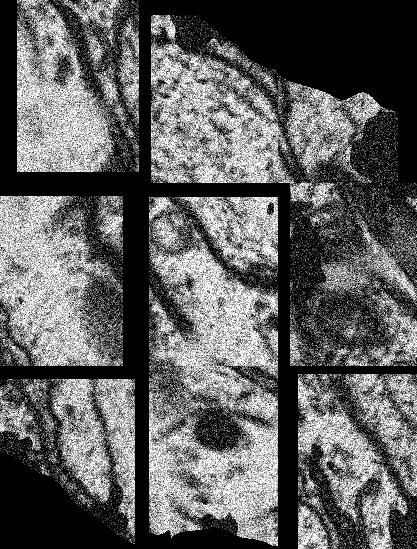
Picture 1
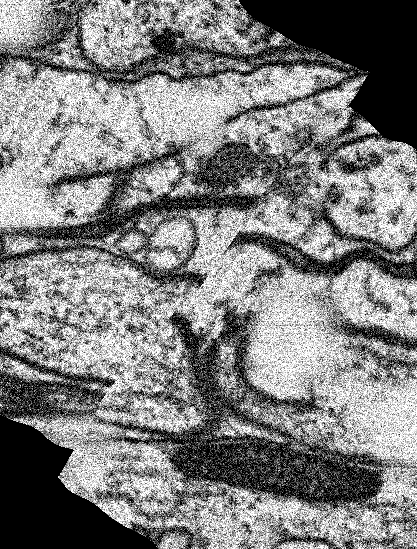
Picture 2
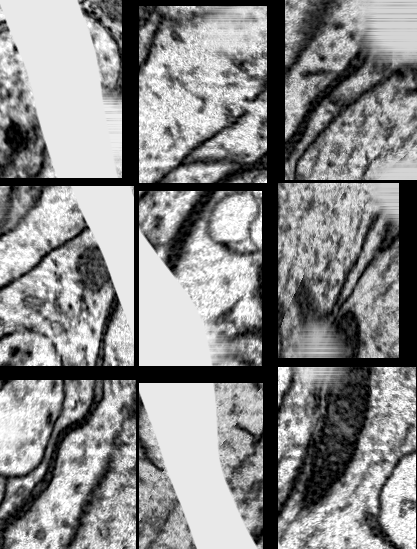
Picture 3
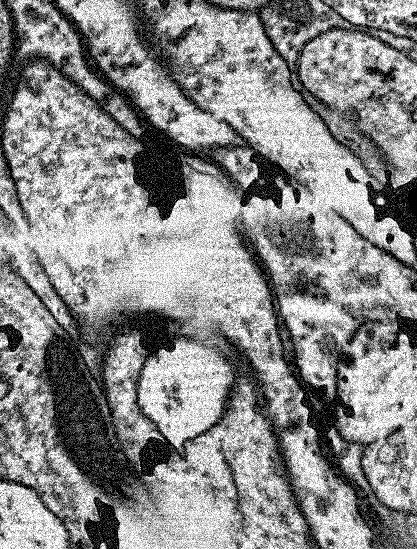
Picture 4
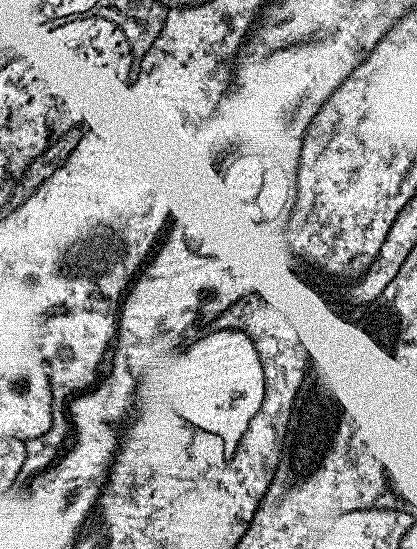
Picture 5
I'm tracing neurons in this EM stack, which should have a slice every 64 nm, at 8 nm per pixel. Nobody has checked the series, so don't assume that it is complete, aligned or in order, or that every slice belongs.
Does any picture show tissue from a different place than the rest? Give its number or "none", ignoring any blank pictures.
none

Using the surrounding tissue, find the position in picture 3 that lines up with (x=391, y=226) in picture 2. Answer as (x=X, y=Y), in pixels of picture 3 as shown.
(x=29, y=447)

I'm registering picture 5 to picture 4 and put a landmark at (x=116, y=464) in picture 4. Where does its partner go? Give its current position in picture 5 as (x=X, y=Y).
(x=279, y=477)

